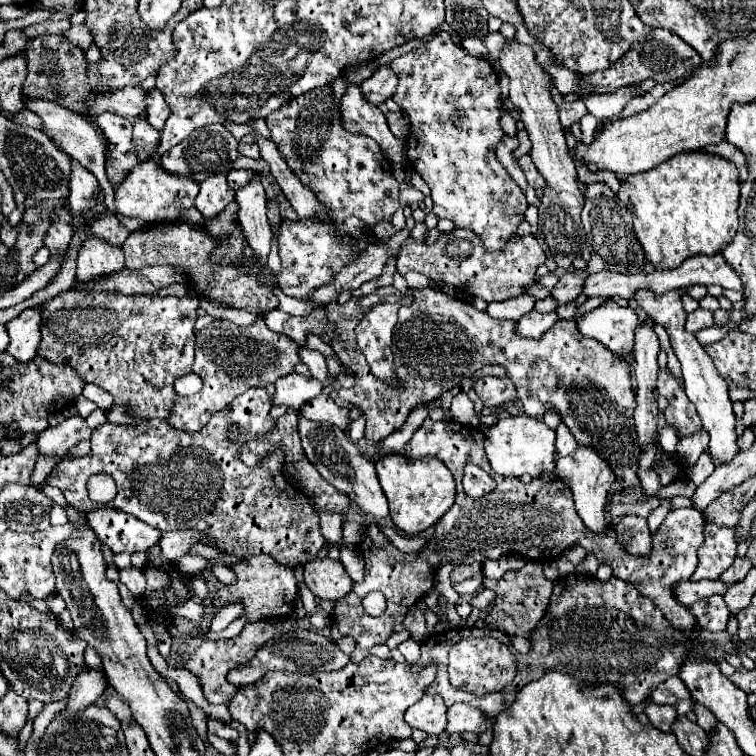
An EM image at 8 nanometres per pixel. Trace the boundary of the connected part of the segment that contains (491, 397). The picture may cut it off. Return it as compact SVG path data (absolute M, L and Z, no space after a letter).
M482 377L472 383L472 389L478 393L486 407L502 407L506 401L516 399L516 391L510 379Z

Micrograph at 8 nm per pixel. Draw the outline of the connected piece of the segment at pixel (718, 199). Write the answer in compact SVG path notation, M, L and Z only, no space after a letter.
M706 151L680 153L664 161L662 165L644 171L642 175L630 175L620 183L618 199L632 205L634 215L634 231L646 251L646 259L656 265L658 271L674 269L684 259L694 255L714 255L718 253L736 233L738 227L738 195L740 195L740 179L738 169L728 159L718 155L710 155Z

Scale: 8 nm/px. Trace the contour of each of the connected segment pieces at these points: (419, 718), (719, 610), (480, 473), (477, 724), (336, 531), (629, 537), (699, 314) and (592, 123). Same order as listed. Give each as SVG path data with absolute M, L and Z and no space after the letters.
M424 695L406 711L406 723L428 735L440 735L446 729L446 705L440 695Z
M714 595L708 599L702 599L690 607L690 613L696 617L700 627L706 627L708 631L724 631L728 621L726 601L722 595Z
M470 463L470 465L464 469L464 491L466 491L466 495L470 495L472 499L484 497L486 493L494 491L494 487L496 487L494 479L492 479L484 469L480 469L478 465L472 465L472 463Z
M456 703L448 709L448 733L462 733L462 731L484 733L486 729L488 729L486 715L482 715L478 707L470 703Z
M318 513L320 515L320 529L324 533L326 541L332 541L334 545L340 545L338 541L342 539L342 515L332 515L332 513Z
M626 515L622 521L614 527L618 535L618 543L632 553L632 555L648 555L652 549L652 539L650 539L650 529L644 517L636 515Z
M696 309L694 313L688 315L688 321L686 321L686 331L688 333L696 333L704 327L710 327L712 325L712 313L710 311L704 311L704 309Z
M584 115L580 119L580 127L582 127L582 139L584 139L584 143L588 143L592 139L590 135L594 135L594 131L598 127L598 121L592 115Z

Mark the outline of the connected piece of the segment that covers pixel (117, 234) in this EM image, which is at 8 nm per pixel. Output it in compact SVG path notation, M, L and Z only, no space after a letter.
M106 209L106 215L98 215L98 219L94 219L84 231L80 231L72 241L70 241L70 247L76 247L80 249L82 241L90 235L96 235L100 239L106 239L108 243L112 245L122 245L128 237L128 229L118 221L118 217Z

